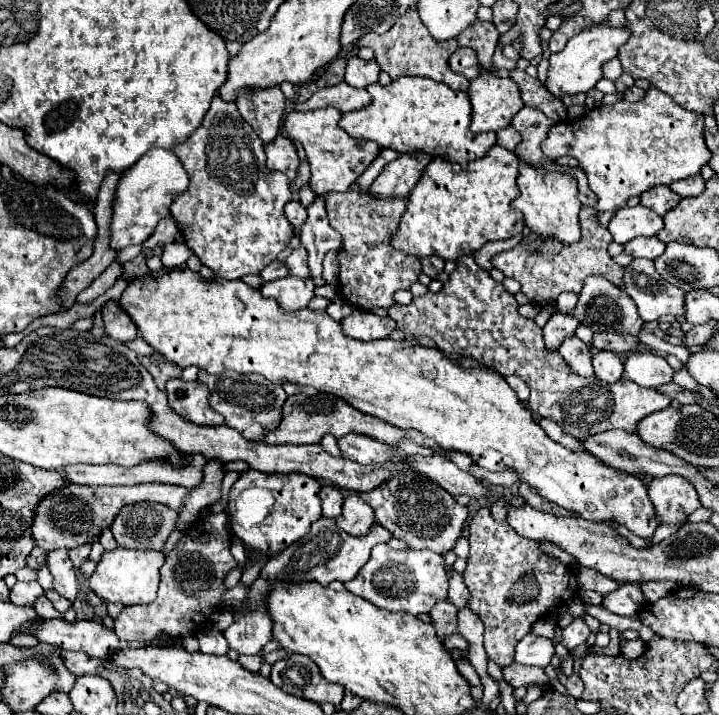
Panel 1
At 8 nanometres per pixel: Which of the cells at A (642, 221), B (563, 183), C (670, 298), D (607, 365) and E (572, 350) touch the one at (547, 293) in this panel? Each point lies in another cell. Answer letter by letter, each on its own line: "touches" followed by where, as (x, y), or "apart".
A: touches (610, 233)
B: touches (557, 238)
C: touches (622, 277)
D: apart
E: apart

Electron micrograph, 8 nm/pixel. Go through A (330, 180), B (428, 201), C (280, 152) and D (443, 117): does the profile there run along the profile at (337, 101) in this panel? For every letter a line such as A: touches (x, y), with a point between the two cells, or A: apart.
A: touches (318, 109)
B: apart
C: apart
D: touches (363, 106)

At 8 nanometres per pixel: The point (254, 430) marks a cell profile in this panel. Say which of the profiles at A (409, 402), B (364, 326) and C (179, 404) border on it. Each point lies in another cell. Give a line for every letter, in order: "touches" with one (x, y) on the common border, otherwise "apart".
A: touches (242, 373)
B: apart
C: touches (209, 398)

